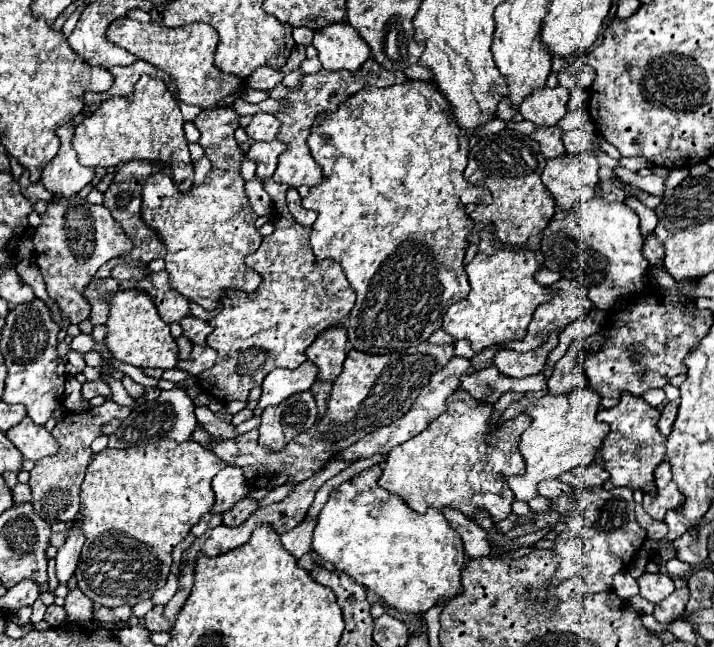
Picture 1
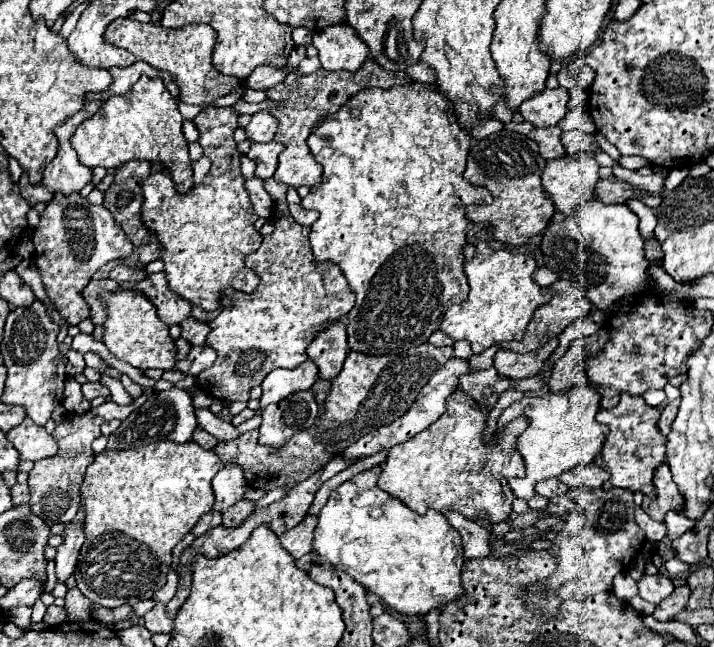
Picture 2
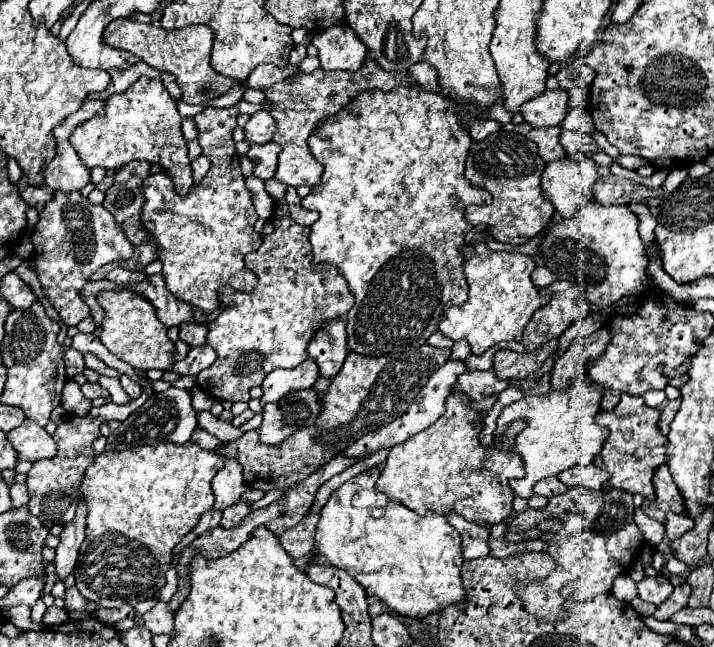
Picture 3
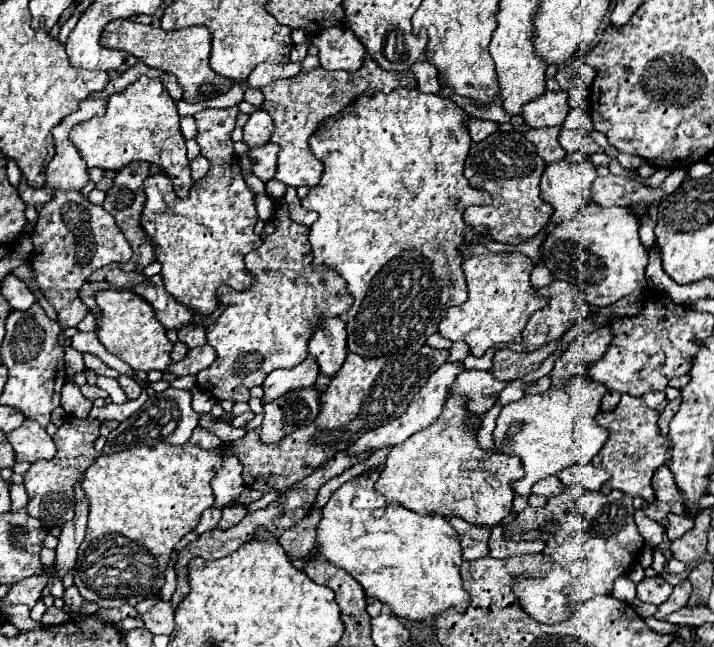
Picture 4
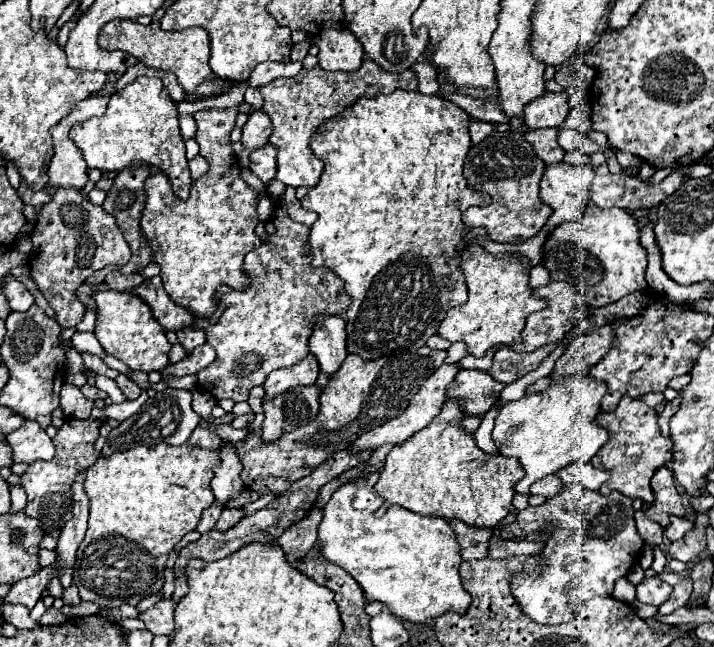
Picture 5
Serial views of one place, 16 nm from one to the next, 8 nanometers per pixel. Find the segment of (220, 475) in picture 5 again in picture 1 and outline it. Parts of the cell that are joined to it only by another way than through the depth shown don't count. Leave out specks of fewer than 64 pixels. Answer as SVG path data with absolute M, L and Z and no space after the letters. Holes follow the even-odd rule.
M228 466L212 480L212 488L216 492L216 504L212 508L212 514L224 514L236 506L238 500L242 500L248 494L248 484L244 480L244 474L240 468Z

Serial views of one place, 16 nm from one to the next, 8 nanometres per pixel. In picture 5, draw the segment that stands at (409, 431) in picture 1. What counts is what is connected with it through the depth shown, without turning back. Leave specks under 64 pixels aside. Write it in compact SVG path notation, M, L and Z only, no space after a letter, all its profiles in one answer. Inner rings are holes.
M442 364L442 366L426 380L424 388L420 388L420 392L412 398L412 404L406 408L406 412L404 412L402 416L398 416L398 418L394 418L394 420L390 420L390 422L386 422L386 424L382 424L382 426L378 426L378 428L374 428L374 430L364 432L364 436L360 436L360 438L350 446L350 452L352 452L352 454L360 454L360 452L364 452L364 450L376 450L376 448L380 448L380 446L384 446L384 444L396 446L396 444L402 444L404 440L408 440L412 434L416 434L416 432L420 432L422 428L426 428L426 426L440 414L440 410L442 410L442 406L444 406L444 400L446 400L446 388L454 382L454 376L456 376L460 370L462 370L462 368L460 368L458 364Z

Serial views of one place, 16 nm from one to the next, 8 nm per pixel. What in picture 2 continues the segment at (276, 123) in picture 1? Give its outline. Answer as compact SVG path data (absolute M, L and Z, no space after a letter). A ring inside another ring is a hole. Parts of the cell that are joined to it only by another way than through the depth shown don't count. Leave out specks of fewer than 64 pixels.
M258 112L252 116L250 124L244 130L246 130L246 136L254 142L270 142L278 132L278 120L268 112Z

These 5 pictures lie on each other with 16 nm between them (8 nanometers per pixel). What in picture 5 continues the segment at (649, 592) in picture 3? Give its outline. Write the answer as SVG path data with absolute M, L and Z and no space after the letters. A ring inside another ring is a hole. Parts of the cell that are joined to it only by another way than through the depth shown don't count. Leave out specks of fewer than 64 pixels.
M660 576L646 578L636 586L636 598L644 604L654 604L660 606L672 592L672 586L666 584Z

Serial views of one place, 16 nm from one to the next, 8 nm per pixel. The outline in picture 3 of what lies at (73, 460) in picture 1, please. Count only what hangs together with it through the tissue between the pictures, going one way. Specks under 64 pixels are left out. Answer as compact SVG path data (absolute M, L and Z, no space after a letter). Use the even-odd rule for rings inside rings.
M142 392L140 398L132 400L130 404L124 404L124 406L118 406L114 402L106 402L100 408L92 408L86 416L68 414L64 418L64 422L56 426L56 432L54 432L54 440L58 444L56 456L48 458L48 460L34 462L32 470L28 472L26 486L30 492L30 502L28 502L30 512L40 516L40 520L44 520L44 524L50 524L50 526L52 524L66 524L66 522L74 520L76 506L78 506L78 488L82 484L82 478L84 478L88 464L92 464L92 458L96 456L90 442L94 438L98 438L100 424L114 420L114 418L126 420L130 416L130 412L138 410L146 400L148 400L148 394Z

